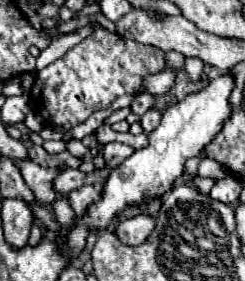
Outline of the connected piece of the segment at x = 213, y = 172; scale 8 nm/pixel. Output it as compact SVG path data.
M203 158L201 164L199 164L199 176L203 178L213 178L213 180L219 180L219 178L225 178L229 172L225 170L225 166L221 166L217 160L211 160L211 158Z

